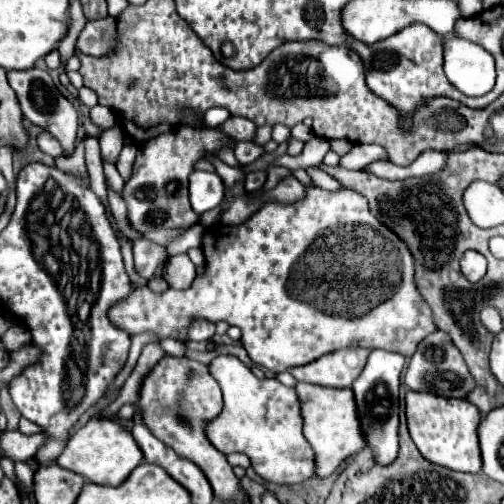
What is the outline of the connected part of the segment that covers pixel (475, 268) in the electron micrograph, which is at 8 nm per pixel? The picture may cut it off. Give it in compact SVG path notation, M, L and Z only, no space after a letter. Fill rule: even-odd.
M466 251L462 255L462 273L472 283L480 281L486 275L486 259L478 251Z

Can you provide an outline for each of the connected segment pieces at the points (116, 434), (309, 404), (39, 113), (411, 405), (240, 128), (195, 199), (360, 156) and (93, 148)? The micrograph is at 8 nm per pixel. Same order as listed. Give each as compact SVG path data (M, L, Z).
M90 419L84 427L80 427L70 437L70 443L58 457L58 465L98 485L120 485L142 463L142 459L144 459L144 453L136 443L136 439L132 437L132 431L128 431L126 427L114 421Z
M298 383L296 391L302 403L304 435L318 459L316 475L328 477L342 465L344 459L366 447L366 437L362 435L362 427L358 423L358 407L354 407L354 393L352 389L330 389L310 383Z
M34 67L34 69L26 69L26 71L8 71L6 77L8 77L8 83L14 89L18 101L22 99L20 107L22 107L26 119L30 119L33 124L46 129L66 147L68 153L72 153L74 141L76 141L76 129L79 125L78 113L72 107L72 103L64 95L60 95L60 91L54 87L48 71Z
M408 391L406 417L412 441L430 463L464 473L478 473L482 469L482 455L478 447L478 423L482 415L470 401Z
M230 117L220 129L230 137L234 137L236 141L252 141L256 135L256 125L242 117Z
M194 171L190 175L190 203L198 215L214 209L222 203L222 199L224 183L216 171Z
M354 144L351 150L341 157L339 166L348 170L362 171L370 163L388 159L388 153L376 144Z
M85 135L85 163L90 176L90 188L99 197L105 210L110 210L105 175L98 138Z

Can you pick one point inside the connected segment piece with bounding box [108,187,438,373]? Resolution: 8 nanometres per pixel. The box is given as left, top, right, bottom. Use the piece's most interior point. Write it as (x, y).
(259, 275)

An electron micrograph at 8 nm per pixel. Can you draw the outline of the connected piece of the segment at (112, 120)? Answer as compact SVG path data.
M96 105L90 109L90 119L94 125L98 125L102 131L114 127L118 123L118 115L114 109L108 109L104 105Z

